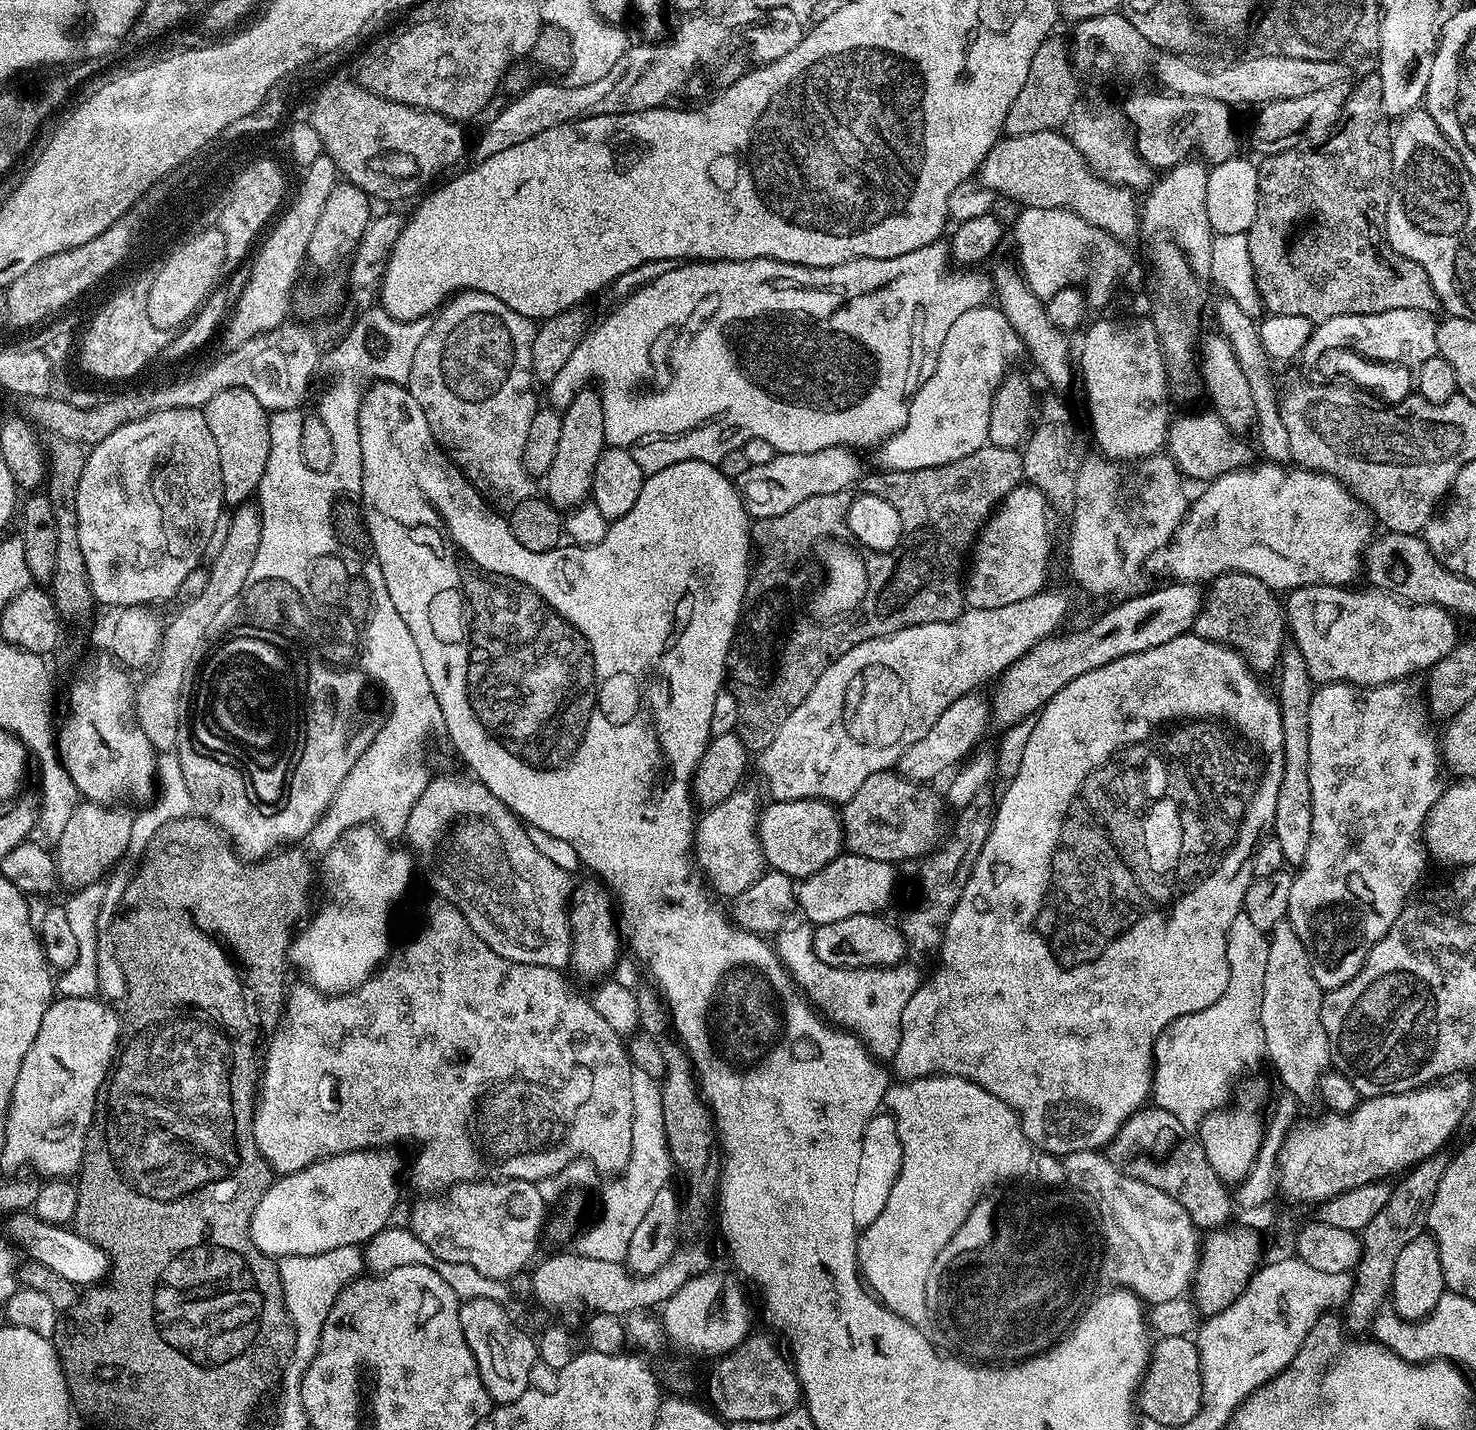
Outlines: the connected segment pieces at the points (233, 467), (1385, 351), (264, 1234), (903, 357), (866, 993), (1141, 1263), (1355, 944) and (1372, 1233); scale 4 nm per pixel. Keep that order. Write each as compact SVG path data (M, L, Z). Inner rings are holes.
M232 388L214 394L202 407L206 426L214 434L214 446L218 446L218 462L224 483L224 503L239 506L253 499L263 478L270 454L273 433L268 430L270 412L245 388Z
M1386 310L1378 314L1343 314L1330 318L1312 329L1312 336L1306 342L1302 356L1308 362L1317 360L1320 354L1334 347L1348 348L1370 360L1382 363L1419 366L1426 358L1438 354L1436 326L1438 320L1431 312L1422 310Z
M363 1148L317 1160L308 1168L273 1179L252 1215L248 1233L262 1254L273 1258L313 1256L338 1248L367 1245L373 1236L389 1227L392 1211L400 1200L400 1160L392 1150Z
M937 242L930 246L922 246L922 250L910 250L910 254L902 254L898 258L858 258L850 262L842 262L833 268L807 268L806 266L798 266L797 264L787 264L786 262L778 262L770 258L754 258L753 260L713 260L711 262L684 262L679 266L673 266L668 273L662 274L661 277L654 278L649 284L642 285L628 299L621 299L616 305L617 308L597 326L596 329L589 331L583 337L582 344L588 347L588 368L594 375L600 379L598 391L602 406L602 422L604 423L605 441L613 448L624 448L633 456L634 461L639 464L641 470L645 474L651 474L662 470L666 466L674 466L678 462L686 462L687 460L707 460L709 462L720 462L723 456L728 456L732 451L743 449L746 442L750 442L754 438L762 438L766 442L770 442L770 446L774 446L777 453L780 454L810 454L812 451L821 452L827 448L842 448L845 446L857 446L856 444L872 444L879 445L881 440L888 439L896 432L904 427L904 423L908 421L910 415L910 407L908 408L908 399L911 398L912 392L916 392L924 383L932 380L932 375L936 369L938 362L938 354L942 342L946 338L946 330L950 330L950 326L962 314L966 314L966 310L971 308L979 308L989 303L990 297L993 295L993 281L983 276L980 270L956 270L960 272L951 272L948 269L950 265L950 248L947 243ZM772 276L776 276L776 296L768 296L768 292L772 292L772 288L768 288L768 280L772 280ZM740 296L752 296L752 304L748 304L748 312L752 312L752 308L758 308L756 316L736 316L736 308L744 308L744 304L740 304ZM768 304L776 304L776 308L784 308L784 320L776 320L776 324L784 324L784 336L776 336L776 340L784 340L784 356L780 356L780 360L776 360L776 356L764 356L764 352L760 352L760 348L756 348L756 356L748 356L748 352L752 352L752 348L744 348L744 344L748 344L748 340L752 340L752 332L745 332L747 328L752 328L752 324L760 324L760 320L768 320L768 316L772 316L772 312L764 312L764 308L768 308Z
M989 787L978 790L978 793L970 798L970 802L961 805L957 811L958 820L953 828L952 825L950 828L952 838L943 839L939 848L933 849L919 861L918 878L925 899L914 908L908 909L898 922L899 930L904 935L908 960L901 961L894 968L832 966L832 1009L827 1015L839 1027L867 1041L871 1051L881 1061L891 1061L900 1048L900 1036L904 1032L904 1007L920 985L922 972L918 963L924 955L931 951L933 953L944 940L945 924L949 921L950 914L953 913L954 906L973 872L973 863L968 861L978 856L992 829L996 796L991 792Z
M1082 1150L1063 1157L1064 1176L1073 1189L1092 1196L1097 1203L1106 1204L1114 1220L1114 1238L1117 1244L1110 1244L1104 1282L1116 1280L1126 1282L1142 1292L1149 1305L1183 1297L1191 1287L1202 1251L1200 1229L1181 1203L1158 1190L1156 1186L1142 1182L1120 1168L1103 1151Z
M1411 679L1390 681L1382 685L1360 685L1352 683L1321 684L1312 693L1309 702L1309 786L1310 806L1312 807L1312 837L1304 863L1299 867L1296 877L1291 877L1288 885L1287 919L1311 955L1312 974L1324 992L1332 992L1338 986L1346 986L1362 970L1366 956L1375 943L1394 926L1400 911L1408 904L1420 875L1424 872L1426 859L1425 843L1422 839L1428 812L1445 792L1445 785L1440 785L1440 768L1442 769L1442 748L1438 736L1432 733L1428 725L1429 713L1422 701L1422 688L1411 684Z
M1429 1157L1418 1162L1402 1178L1405 1179L1401 1184L1395 1185L1386 1206L1382 1206L1382 1210L1378 1210L1378 1214L1374 1214L1374 1218L1370 1218L1370 1222L1364 1227L1360 1263L1354 1269L1354 1287L1343 1309L1345 1312L1342 1312L1343 1326L1349 1333L1364 1334L1371 1329L1392 1291L1394 1262L1398 1262L1398 1254L1402 1254L1402 1250L1406 1250L1406 1246L1410 1246L1410 1242L1425 1231L1428 1208L1438 1190L1445 1168L1445 1159L1441 1158Z

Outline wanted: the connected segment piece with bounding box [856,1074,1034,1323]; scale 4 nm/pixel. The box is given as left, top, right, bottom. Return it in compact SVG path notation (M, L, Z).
M918 1076L915 1078L904 1078L899 1081L901 1084L893 1083L889 1087L886 1097L887 1107L892 1116L895 1117L898 1136L901 1140L901 1146L904 1150L901 1160L901 1172L894 1182L893 1189L890 1190L890 1196L886 1201L885 1209L882 1210L878 1218L869 1225L867 1229L860 1233L856 1245L856 1259L860 1261L860 1275L873 1296L880 1301L884 1307L890 1309L898 1318L912 1323L924 1316L924 1277L928 1272L928 1265L932 1263L932 1257L940 1250L941 1244L948 1240L948 1237L965 1218L969 1216L974 1207L973 1199L981 1194L982 1190L988 1185L988 1180L996 1180L996 1176L1008 1176L1008 1172L1016 1172L1016 1168L1024 1168L1024 1160L1034 1160L1034 1144L1028 1139L1020 1124L1020 1118L1016 1111L1002 1098L992 1095L990 1090L978 1086L972 1080L967 1080L961 1076Z

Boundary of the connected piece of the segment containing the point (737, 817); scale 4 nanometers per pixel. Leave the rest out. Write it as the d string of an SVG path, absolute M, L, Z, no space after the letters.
M737 790L717 804L711 805L699 817L694 833L694 860L701 869L708 870L707 879L712 879L711 887L727 898L735 898L741 892L750 890L766 871L764 852L760 849L760 839L756 833L756 822L762 811L762 804L756 801L752 792Z

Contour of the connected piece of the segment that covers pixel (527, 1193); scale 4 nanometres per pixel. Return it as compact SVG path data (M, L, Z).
M499 1178L453 1184L446 1194L432 1194L421 1199L424 1201L412 1212L410 1228L419 1240L426 1242L431 1252L446 1262L469 1264L478 1270L478 1274L486 1274L486 1278L508 1282L512 1276L523 1273L533 1263L532 1255L540 1244L540 1231L546 1228L544 1196L536 1188L539 1187L530 1180Z

